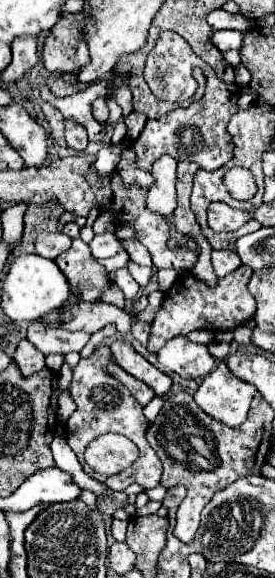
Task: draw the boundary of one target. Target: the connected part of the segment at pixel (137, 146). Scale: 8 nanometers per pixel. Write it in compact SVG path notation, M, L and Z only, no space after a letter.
M200 63L200 69L206 75L206 91L200 101L194 101L188 107L176 107L164 117L148 119L144 129L140 131L138 139L130 143L130 147L136 153L136 165L144 171L152 169L152 163L158 161L162 155L170 155L176 161L194 161L200 169L214 171L222 167L226 161L230 161L230 135L226 133L226 125L230 117L236 113L236 101L240 87L224 83L216 77L216 73L206 67L206 63Z

